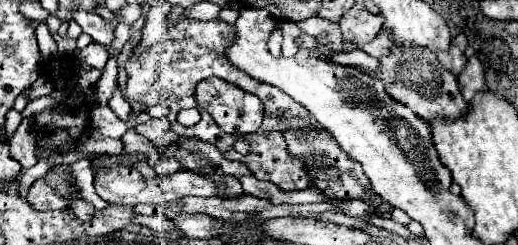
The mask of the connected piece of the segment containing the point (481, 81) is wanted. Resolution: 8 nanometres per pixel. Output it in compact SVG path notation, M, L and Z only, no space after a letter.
M469 57L467 67L457 75L457 81L459 81L461 95L467 101L471 101L475 93L487 91L485 75L483 75L483 65L481 65L481 61L477 57Z

